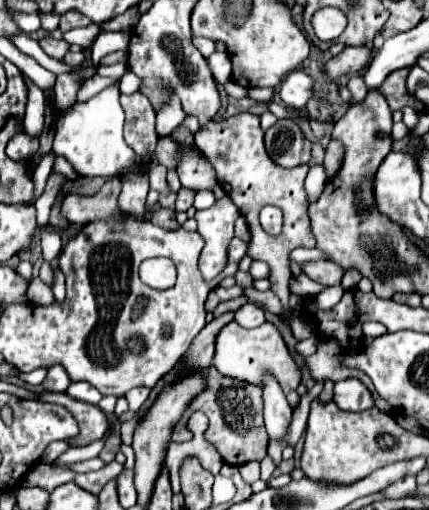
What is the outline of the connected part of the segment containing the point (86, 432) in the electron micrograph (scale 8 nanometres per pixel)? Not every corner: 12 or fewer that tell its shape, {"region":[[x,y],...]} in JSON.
{"region":[[39,393],[38,400],[59,403],[77,419],[79,433],[65,439],[85,447],[105,437],[107,415],[91,403],[65,393]]}

